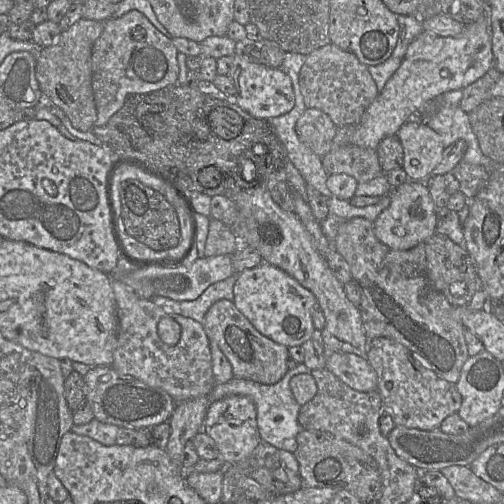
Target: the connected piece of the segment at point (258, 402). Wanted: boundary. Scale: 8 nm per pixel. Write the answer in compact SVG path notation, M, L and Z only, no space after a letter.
M300 364L297 368L288 370L285 376L275 384L261 384L248 379L233 377L227 383L215 384L209 395L209 404L230 395L241 395L249 397L257 412L257 424L262 442L269 443L278 450L285 450L294 453L297 450L297 435L302 429L298 422L298 415L301 406L295 400L290 389L292 377L302 373L311 373L311 370L305 365Z

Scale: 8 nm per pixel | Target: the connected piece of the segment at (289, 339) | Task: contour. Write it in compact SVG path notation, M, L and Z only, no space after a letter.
M262 262L240 272L233 294L232 302L252 325L261 334L288 349L302 346L316 331L312 319L312 309L317 303L315 295L280 268Z

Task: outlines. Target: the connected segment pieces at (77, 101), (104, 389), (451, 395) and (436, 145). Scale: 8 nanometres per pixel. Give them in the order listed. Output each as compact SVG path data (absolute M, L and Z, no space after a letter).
M82 17L62 31L55 44L42 48L36 59L36 79L41 92L64 112L72 127L81 132L91 131L97 119L91 83L91 54L103 28L104 22Z
M91 366L84 375L84 397L90 403L94 418L118 427L152 428L169 421L175 401L164 390L149 386L132 376L124 376L111 366Z
M375 338L370 341L367 361L377 374L377 390L384 411L392 416L395 426L423 431L436 430L440 429L446 417L458 413L462 405L462 396L456 385L439 378L402 344L389 338Z
M417 116L405 122L396 136L403 147L403 169L409 179L426 181L442 159L441 136Z

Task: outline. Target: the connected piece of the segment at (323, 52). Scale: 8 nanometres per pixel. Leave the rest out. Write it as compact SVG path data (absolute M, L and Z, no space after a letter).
M332 42L312 51L307 55L299 76L306 108L320 109L337 127L359 123L379 93L368 67L355 54L342 50Z

